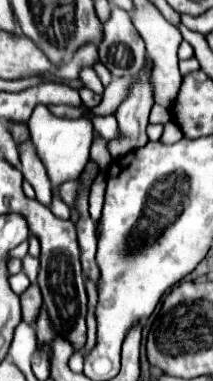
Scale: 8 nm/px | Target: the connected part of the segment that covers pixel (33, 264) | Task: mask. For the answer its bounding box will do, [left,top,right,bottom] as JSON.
[22,255,40,283]

